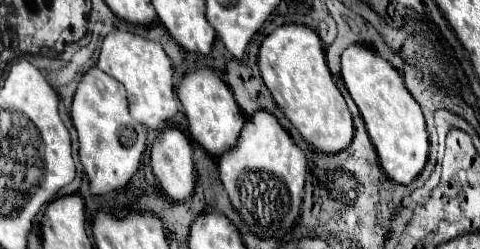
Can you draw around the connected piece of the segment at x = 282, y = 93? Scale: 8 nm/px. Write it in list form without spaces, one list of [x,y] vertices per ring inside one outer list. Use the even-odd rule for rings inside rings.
[[[296,24],[276,28],[260,46],[258,66],[272,98],[308,144],[322,154],[338,154],[350,146],[354,134],[352,116],[344,96],[332,80],[322,42],[314,30]]]

